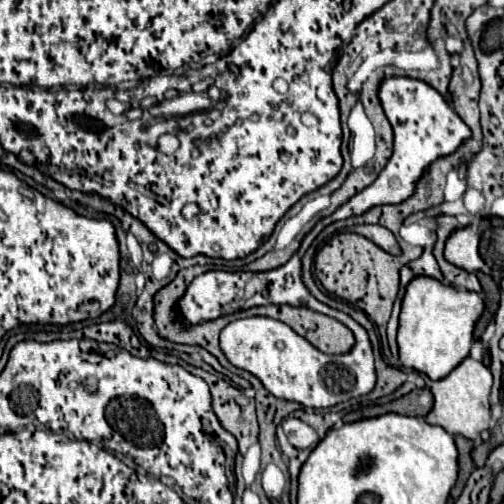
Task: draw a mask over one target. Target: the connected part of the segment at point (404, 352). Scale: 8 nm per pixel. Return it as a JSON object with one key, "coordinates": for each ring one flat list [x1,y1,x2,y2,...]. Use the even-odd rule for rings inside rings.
{"coordinates":[[415,276,401,302,399,314,399,360,405,368,415,368,431,380,445,378,467,354,473,340,473,326,483,312,483,298,469,290,457,290,451,284,429,276]]}

